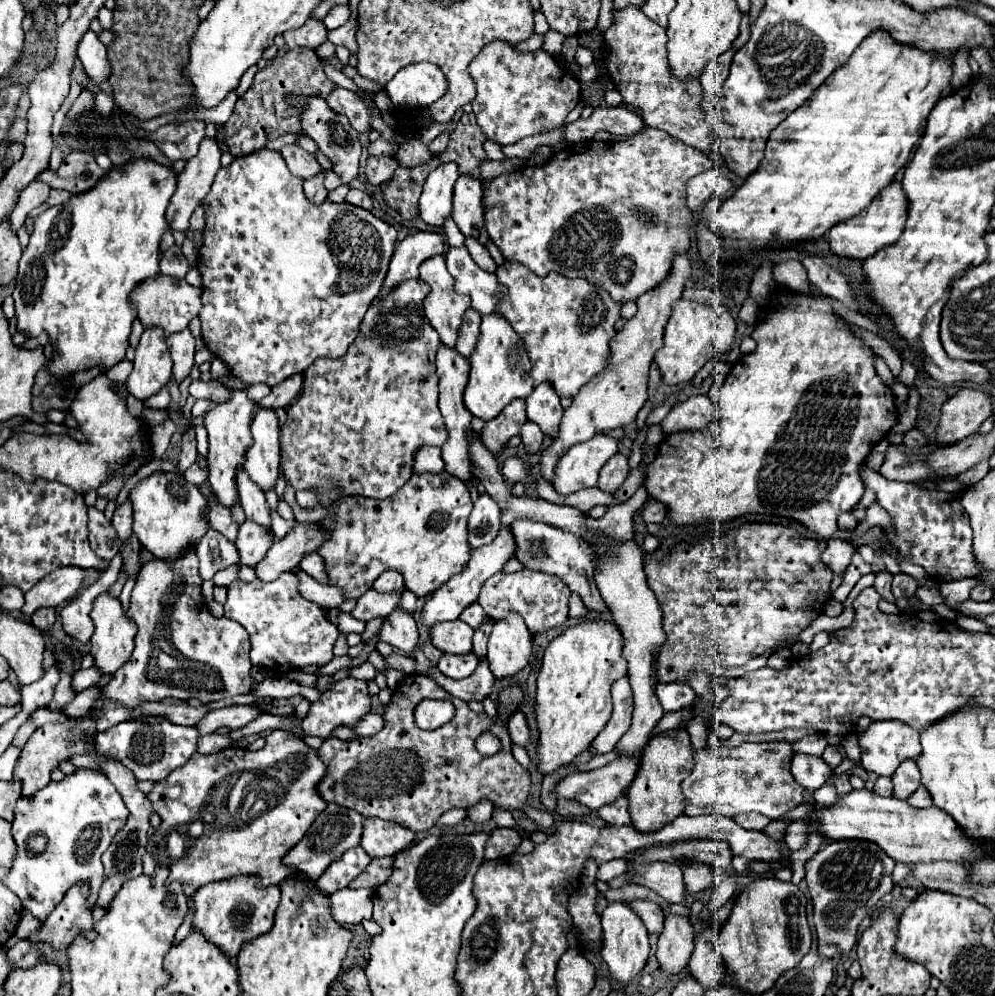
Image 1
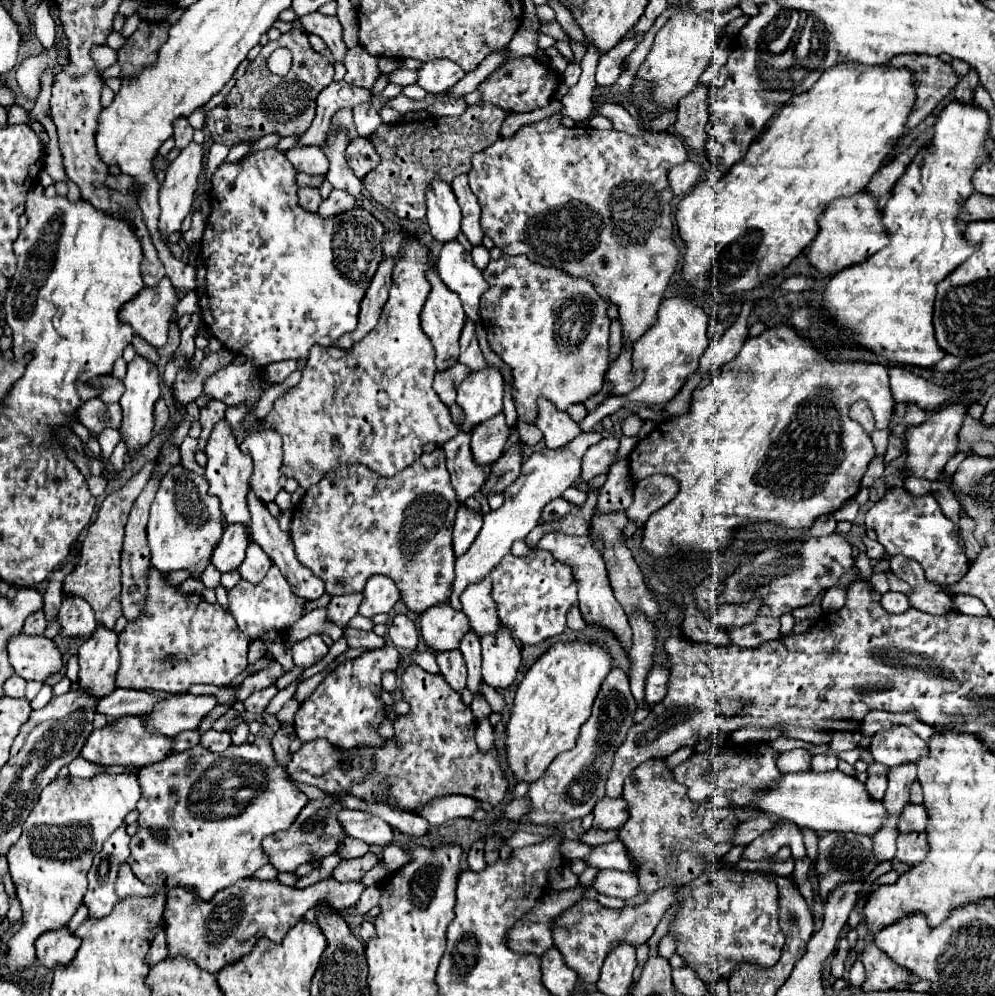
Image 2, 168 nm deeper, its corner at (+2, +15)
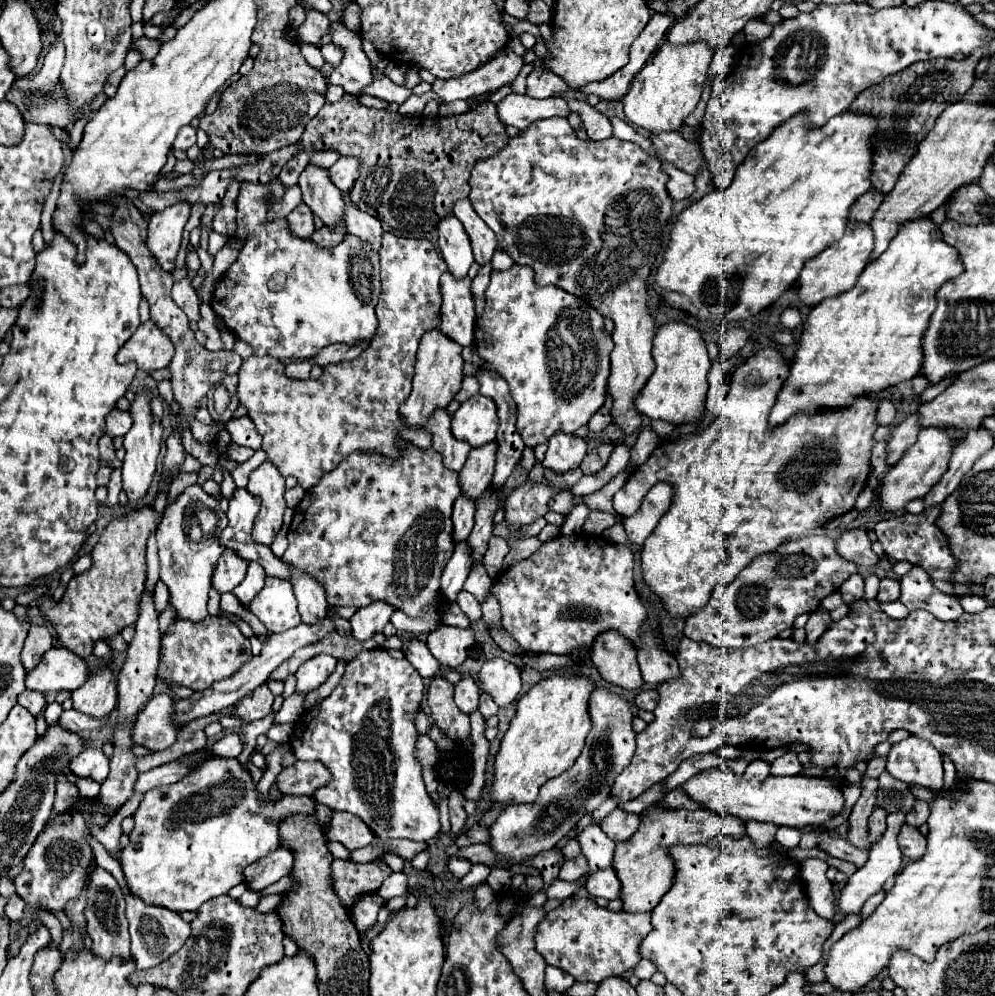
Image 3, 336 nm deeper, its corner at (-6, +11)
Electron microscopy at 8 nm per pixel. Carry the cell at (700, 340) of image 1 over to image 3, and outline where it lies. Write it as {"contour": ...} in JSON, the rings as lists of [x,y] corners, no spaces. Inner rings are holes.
{"contour":[[[683,322],[665,324],[655,334],[651,354],[655,362],[655,372],[635,400],[639,412],[651,420],[665,420],[675,426],[697,422],[705,412],[705,398],[709,388],[707,376],[711,370],[707,348],[699,330]]]}

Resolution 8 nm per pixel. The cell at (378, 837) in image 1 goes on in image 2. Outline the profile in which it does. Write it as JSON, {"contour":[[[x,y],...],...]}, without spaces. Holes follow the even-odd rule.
{"contour":[[[343,810],[339,812],[339,822],[343,824],[343,830],[351,838],[363,840],[367,844],[385,846],[395,836],[395,830],[391,828],[391,824],[363,810]]]}

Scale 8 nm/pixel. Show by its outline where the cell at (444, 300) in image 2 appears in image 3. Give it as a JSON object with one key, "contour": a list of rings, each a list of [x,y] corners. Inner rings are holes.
{"contour":[[[439,328],[427,332],[421,340],[421,346],[417,350],[417,364],[415,364],[415,378],[413,378],[413,388],[409,398],[399,406],[399,416],[409,428],[421,428],[427,424],[427,420],[433,416],[435,410],[447,408],[453,396],[461,388],[461,368],[463,368],[463,358],[461,358],[459,344],[453,344],[453,340],[447,340],[439,332]]]}

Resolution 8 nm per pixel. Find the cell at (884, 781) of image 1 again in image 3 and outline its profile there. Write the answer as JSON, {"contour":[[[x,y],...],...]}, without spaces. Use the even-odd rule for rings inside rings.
{"contour":[[[875,806],[873,814],[869,816],[869,824],[867,824],[867,826],[869,826],[869,842],[871,842],[871,844],[875,844],[875,842],[883,836],[883,832],[887,830],[885,818],[887,818],[887,812],[885,812],[883,808]]]}

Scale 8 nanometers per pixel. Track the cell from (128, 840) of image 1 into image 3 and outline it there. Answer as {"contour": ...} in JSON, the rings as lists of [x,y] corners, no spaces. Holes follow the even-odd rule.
{"contour":[[[95,868],[91,876],[91,884],[87,890],[87,934],[91,936],[91,952],[103,960],[119,958],[127,960],[129,956],[129,930],[127,930],[127,918],[125,918],[125,898],[121,892],[121,886],[117,880],[105,872],[103,868]]]}

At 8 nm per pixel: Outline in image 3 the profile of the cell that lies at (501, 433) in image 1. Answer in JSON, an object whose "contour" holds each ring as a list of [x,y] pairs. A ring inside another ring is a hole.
{"contour":[[[495,442],[485,444],[483,448],[473,448],[465,466],[459,472],[461,494],[469,500],[477,500],[487,484],[491,482],[491,472],[495,470]]]}

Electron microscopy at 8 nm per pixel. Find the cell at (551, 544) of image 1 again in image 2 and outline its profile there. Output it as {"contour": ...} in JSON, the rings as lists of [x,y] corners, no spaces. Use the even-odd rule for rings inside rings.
{"contour":[[[553,530],[553,532],[547,532],[539,540],[537,548],[549,550],[551,554],[557,556],[559,562],[573,568],[573,574],[575,574],[575,580],[577,580],[577,586],[579,586],[579,608],[581,608],[581,614],[583,614],[585,622],[607,626],[609,630],[613,630],[617,634],[619,640],[627,640],[627,636],[631,636],[631,626],[627,622],[627,614],[625,614],[623,606],[613,596],[613,588],[609,584],[609,576],[607,576],[603,556],[593,546],[589,536],[569,536],[565,532]]]}

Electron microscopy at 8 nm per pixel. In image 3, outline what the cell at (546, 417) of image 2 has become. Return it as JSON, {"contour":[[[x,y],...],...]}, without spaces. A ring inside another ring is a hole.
{"contour":[[[559,434],[549,440],[549,448],[543,458],[543,466],[555,474],[567,474],[575,470],[587,454],[587,442],[573,434]]]}

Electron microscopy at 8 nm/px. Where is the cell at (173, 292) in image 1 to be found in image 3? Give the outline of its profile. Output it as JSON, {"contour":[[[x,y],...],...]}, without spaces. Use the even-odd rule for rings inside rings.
{"contour":[[[151,322],[141,324],[135,330],[135,334],[131,336],[131,340],[127,340],[121,346],[121,350],[117,352],[117,362],[119,364],[135,362],[137,368],[145,374],[149,374],[153,370],[167,368],[171,358],[173,358],[171,342]]]}

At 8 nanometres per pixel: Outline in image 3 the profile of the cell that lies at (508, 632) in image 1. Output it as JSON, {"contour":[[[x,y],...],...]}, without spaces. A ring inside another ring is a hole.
{"contour":[[[503,658],[487,660],[479,670],[481,690],[487,692],[499,708],[503,708],[519,696],[519,690],[521,690],[519,674],[521,674],[519,668]]]}

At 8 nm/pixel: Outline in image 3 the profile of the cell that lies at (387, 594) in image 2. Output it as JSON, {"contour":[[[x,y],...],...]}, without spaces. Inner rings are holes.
{"contour":[[[369,604],[367,608],[357,610],[351,618],[353,638],[359,642],[373,638],[385,628],[391,614],[393,614],[393,608],[389,604]]]}

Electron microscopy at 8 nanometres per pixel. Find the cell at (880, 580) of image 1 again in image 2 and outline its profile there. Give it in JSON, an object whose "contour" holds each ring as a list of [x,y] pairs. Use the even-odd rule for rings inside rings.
{"contour":[[[885,572],[873,574],[873,576],[869,578],[869,584],[871,584],[873,590],[877,590],[877,592],[881,592],[881,594],[889,592],[889,582],[887,582],[887,574],[885,574]]]}

